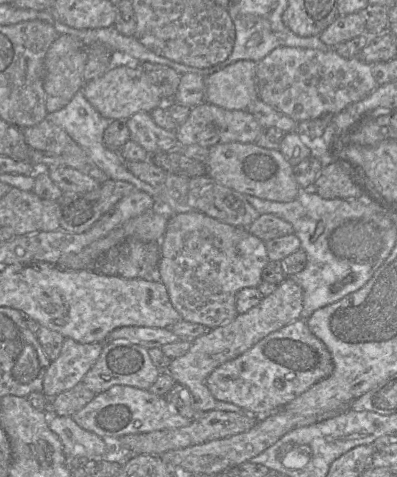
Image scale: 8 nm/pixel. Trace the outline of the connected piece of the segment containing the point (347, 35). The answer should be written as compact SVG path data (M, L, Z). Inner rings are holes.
M358 12L338 16L319 38L329 47L351 40L367 31L365 19Z

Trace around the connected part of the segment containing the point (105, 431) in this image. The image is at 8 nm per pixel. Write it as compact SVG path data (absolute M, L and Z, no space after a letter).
M114 385L105 392L96 394L87 405L71 417L81 428L94 432L105 441L116 440L130 434L181 428L192 422L192 419L176 412L165 397L127 385Z

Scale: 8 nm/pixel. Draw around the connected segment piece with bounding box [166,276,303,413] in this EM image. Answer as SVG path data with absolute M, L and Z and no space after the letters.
M288 276L277 285L273 293L263 297L256 306L192 340L187 353L172 359L166 371L176 383L189 389L193 397L193 407L197 413L214 410L217 400L206 385L206 379L211 372L221 364L240 356L270 333L300 319L302 309L303 289Z

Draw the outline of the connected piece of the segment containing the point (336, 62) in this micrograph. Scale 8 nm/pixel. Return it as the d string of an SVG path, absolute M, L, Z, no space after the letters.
M280 46L257 63L256 88L259 99L283 112L296 122L312 120L324 115L335 115L348 105L368 96L378 87L373 77L372 64L360 57L344 58L335 49L327 51L311 48Z

